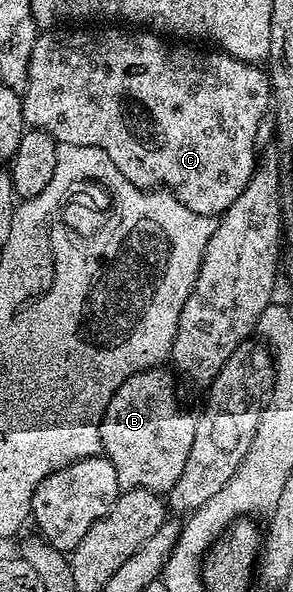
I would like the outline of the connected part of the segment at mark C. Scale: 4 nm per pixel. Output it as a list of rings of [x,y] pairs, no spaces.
[[[107,25],[104,31],[59,31],[47,29],[36,34],[33,53],[29,57],[29,73],[27,85],[22,88],[23,121],[28,128],[44,131],[55,138],[56,143],[69,145],[89,145],[109,153],[109,161],[117,165],[117,169],[130,183],[144,189],[166,189],[173,192],[177,201],[193,213],[218,217],[241,197],[243,190],[251,184],[257,166],[257,148],[259,143],[259,122],[268,118],[273,107],[271,98],[271,81],[262,66],[249,63],[245,59],[238,59],[226,55],[218,49],[198,51],[195,45],[175,45],[170,47],[166,38],[155,33],[148,33],[143,29],[120,29],[115,25]]]

